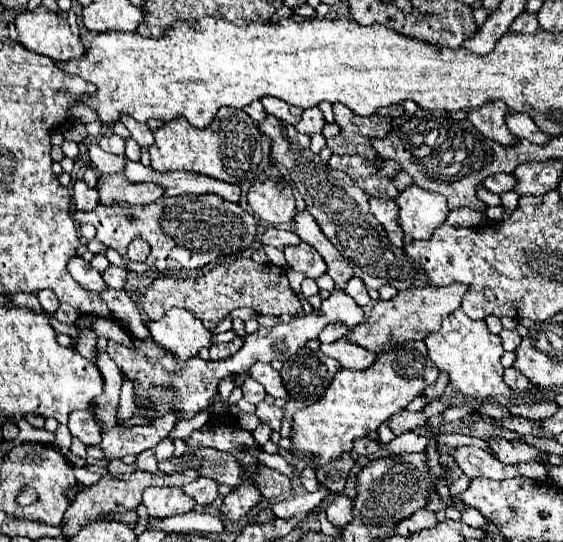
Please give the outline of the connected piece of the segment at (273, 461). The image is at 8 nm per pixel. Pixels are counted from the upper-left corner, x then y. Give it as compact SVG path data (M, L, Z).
M261 451L261 455L259 455L259 463L263 463L265 467L275 469L275 471L279 471L279 473L287 475L287 477L291 477L291 475L295 475L295 473L297 473L297 471L295 471L295 467L293 467L291 463L287 463L287 461L285 461L285 457L283 457L283 455L269 455L269 453Z

